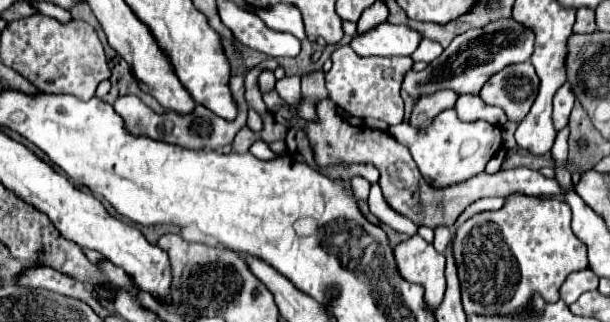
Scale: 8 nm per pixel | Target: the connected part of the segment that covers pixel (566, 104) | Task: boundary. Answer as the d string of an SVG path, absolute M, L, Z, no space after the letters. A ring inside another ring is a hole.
M569 84L561 86L553 98L553 126L555 126L555 130L563 130L567 126L573 102L575 102L575 96L571 94L571 86Z

